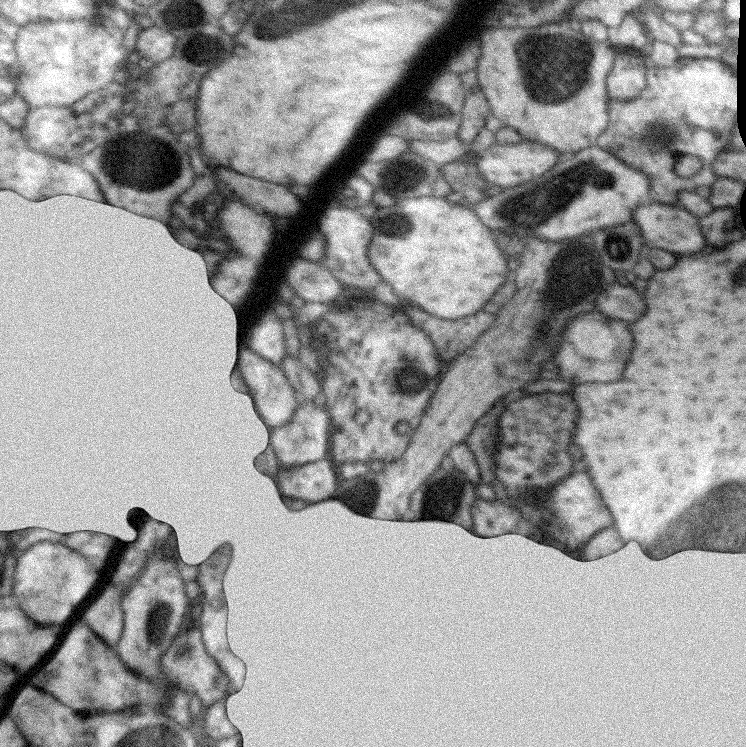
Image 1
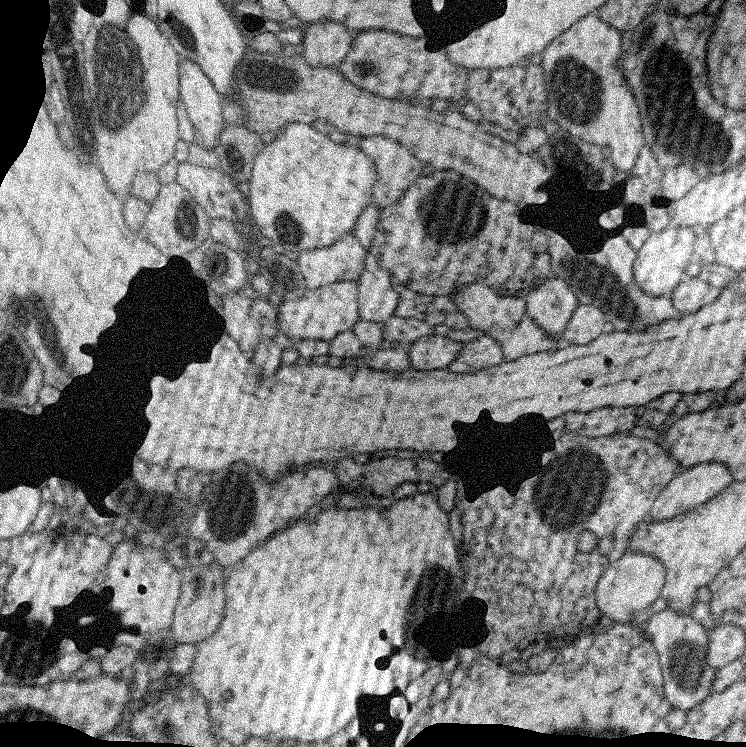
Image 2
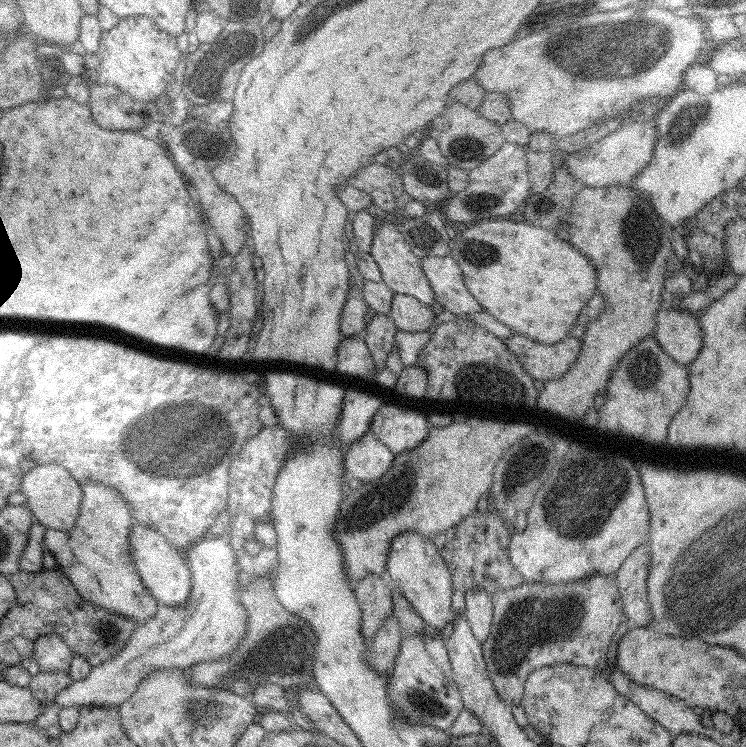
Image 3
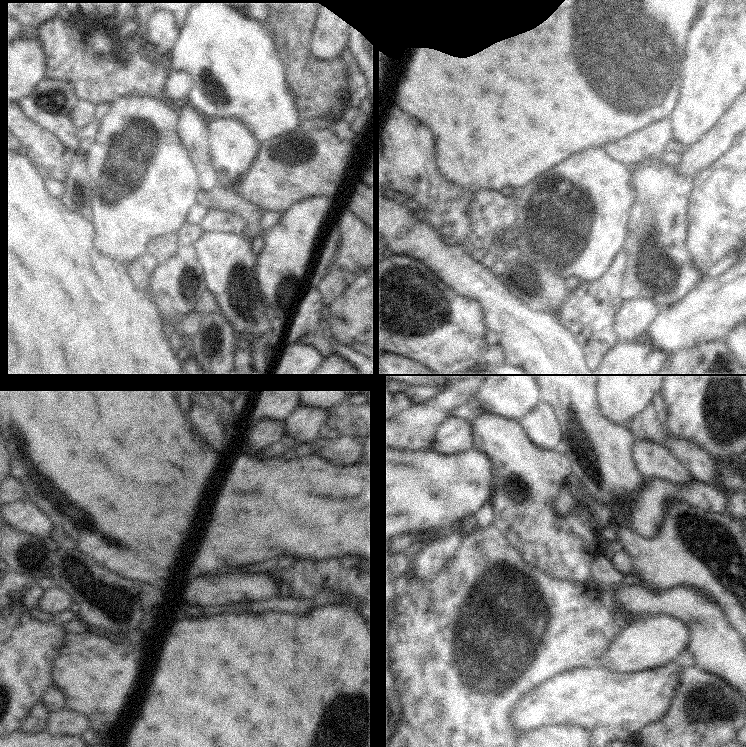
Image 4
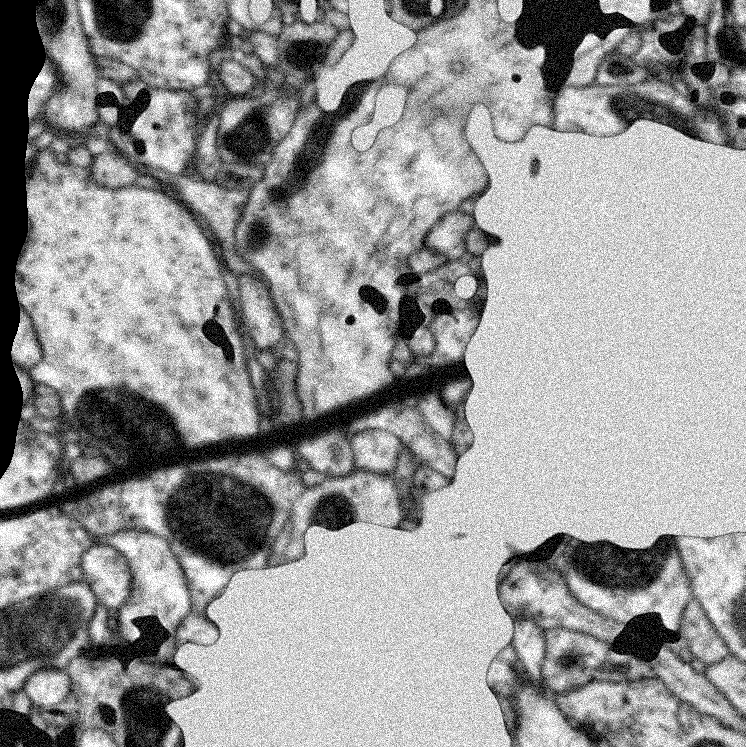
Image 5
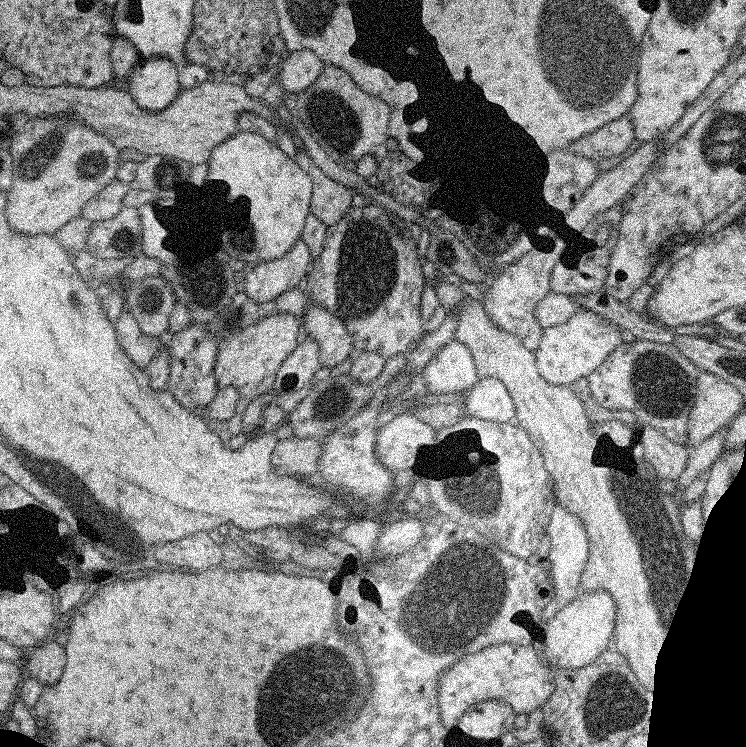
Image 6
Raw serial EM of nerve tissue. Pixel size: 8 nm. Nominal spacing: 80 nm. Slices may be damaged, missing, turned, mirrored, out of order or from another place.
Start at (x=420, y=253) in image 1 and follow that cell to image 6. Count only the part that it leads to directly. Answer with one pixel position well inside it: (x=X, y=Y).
(x=259, y=201)

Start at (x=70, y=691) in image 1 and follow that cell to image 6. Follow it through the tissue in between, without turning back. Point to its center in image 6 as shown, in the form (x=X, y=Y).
(x=516, y=674)

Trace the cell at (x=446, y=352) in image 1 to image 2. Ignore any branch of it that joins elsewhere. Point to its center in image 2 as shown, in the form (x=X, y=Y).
(x=398, y=172)

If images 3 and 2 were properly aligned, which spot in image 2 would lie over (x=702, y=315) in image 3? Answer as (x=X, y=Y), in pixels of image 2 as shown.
(x=306, y=13)

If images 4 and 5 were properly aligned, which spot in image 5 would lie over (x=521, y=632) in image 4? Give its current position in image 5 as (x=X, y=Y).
(x=210, y=531)

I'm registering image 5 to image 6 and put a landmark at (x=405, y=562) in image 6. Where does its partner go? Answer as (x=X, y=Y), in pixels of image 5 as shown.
(x=264, y=470)

